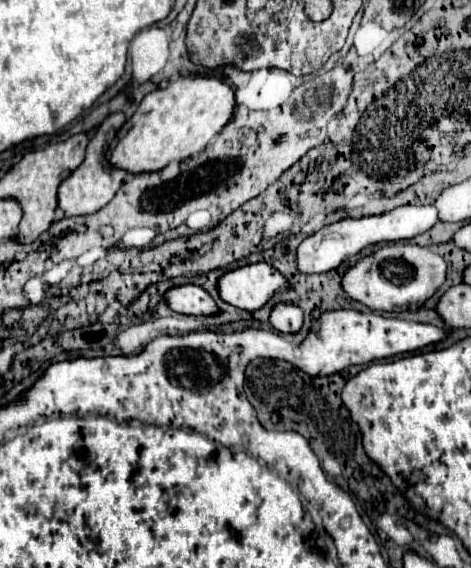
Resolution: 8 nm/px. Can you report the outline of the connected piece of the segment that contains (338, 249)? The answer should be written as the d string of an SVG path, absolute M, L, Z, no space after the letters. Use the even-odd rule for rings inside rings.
M402 205L382 215L372 217L360 217L360 219L342 219L332 225L322 227L314 235L306 237L298 245L296 263L300 273L324 273L330 269L336 269L346 257L356 255L368 245L380 243L380 241L408 241L424 231L428 231L438 221L438 213L434 205Z

